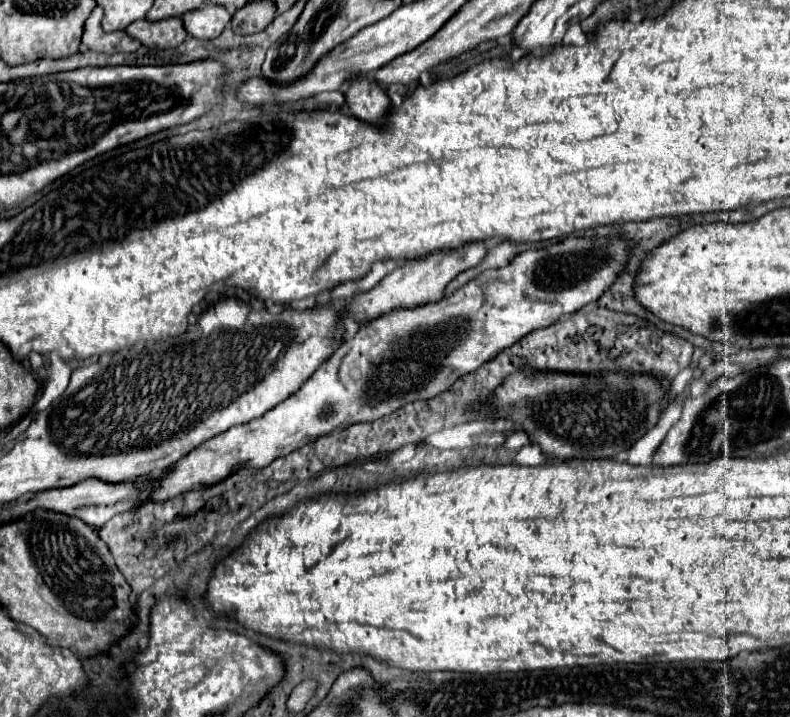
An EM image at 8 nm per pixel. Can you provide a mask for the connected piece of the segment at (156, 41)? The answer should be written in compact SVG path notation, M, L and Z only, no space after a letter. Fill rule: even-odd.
M177 17L155 21L155 23L149 23L147 19L139 19L139 21L133 21L125 31L127 35L131 35L133 39L141 41L145 47L151 47L151 49L179 47L187 37L187 31L181 19Z

